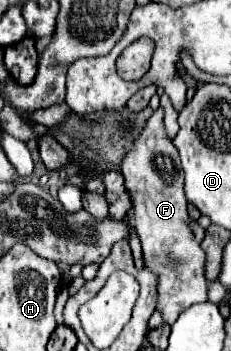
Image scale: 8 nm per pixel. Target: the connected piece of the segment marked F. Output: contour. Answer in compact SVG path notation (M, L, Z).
M161 107L155 109L135 139L135 147L123 159L121 173L133 197L133 223L143 245L145 265L157 277L157 311L163 315L165 325L173 325L181 311L207 299L207 279L205 251L201 249L203 229L189 223L181 161L175 145L165 135Z

